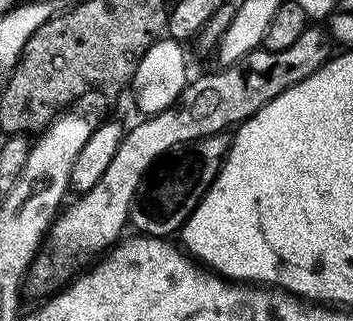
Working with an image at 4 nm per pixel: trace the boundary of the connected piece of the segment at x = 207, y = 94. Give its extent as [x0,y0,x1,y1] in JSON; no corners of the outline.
[26,27,334,299]

